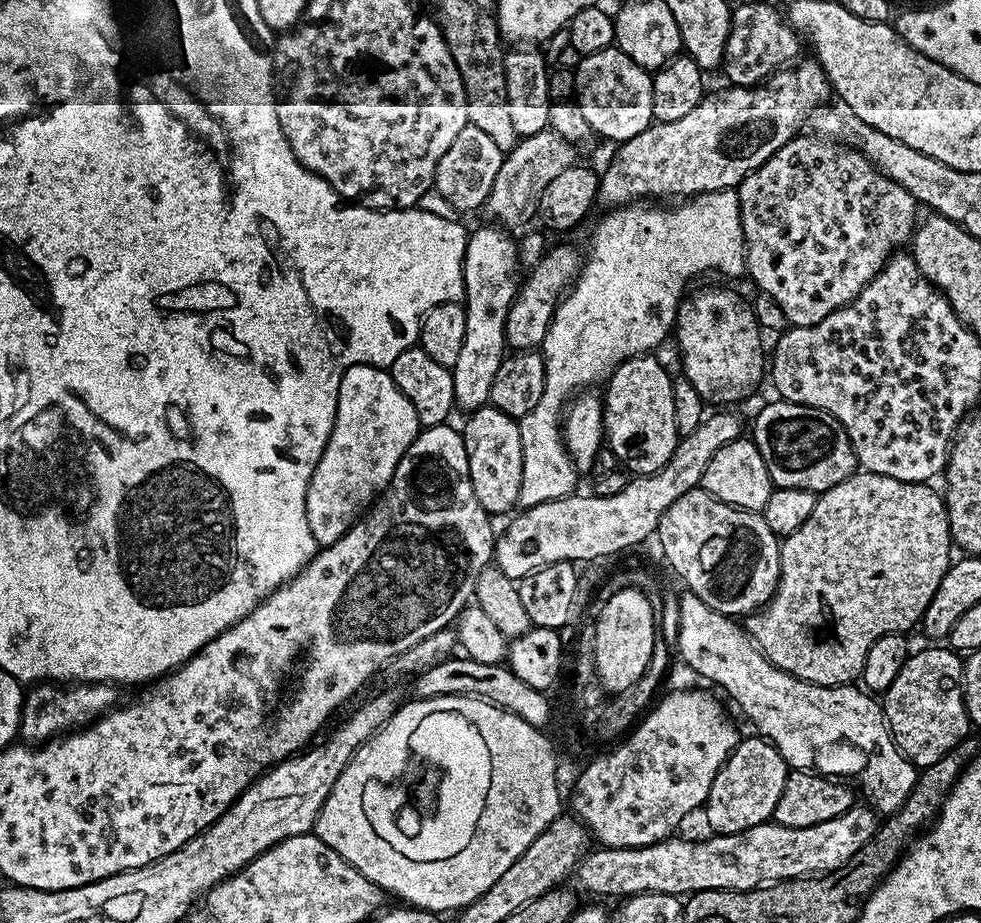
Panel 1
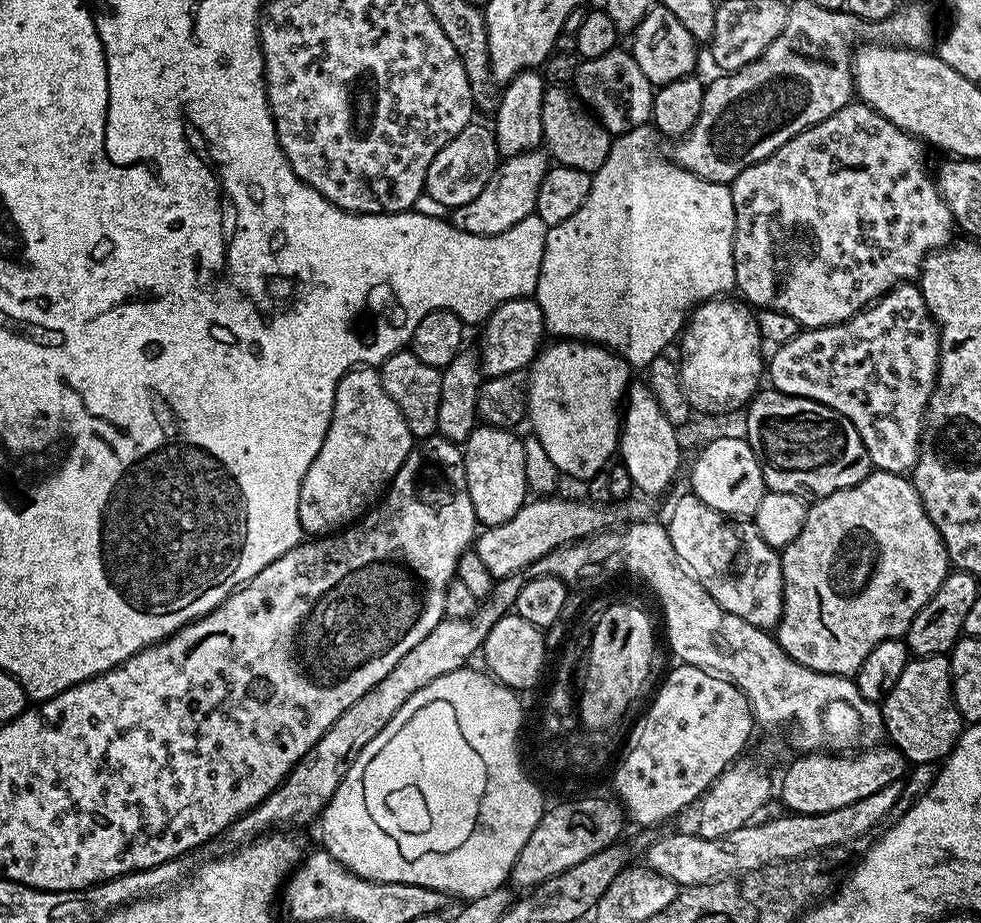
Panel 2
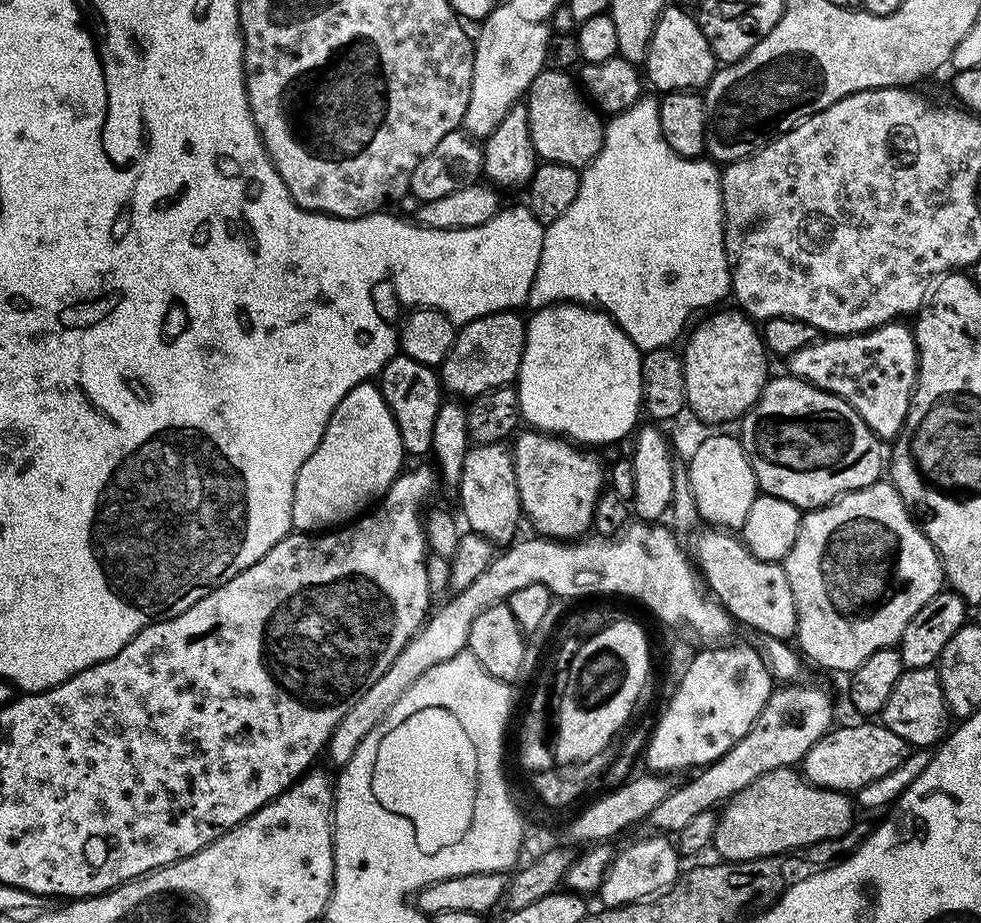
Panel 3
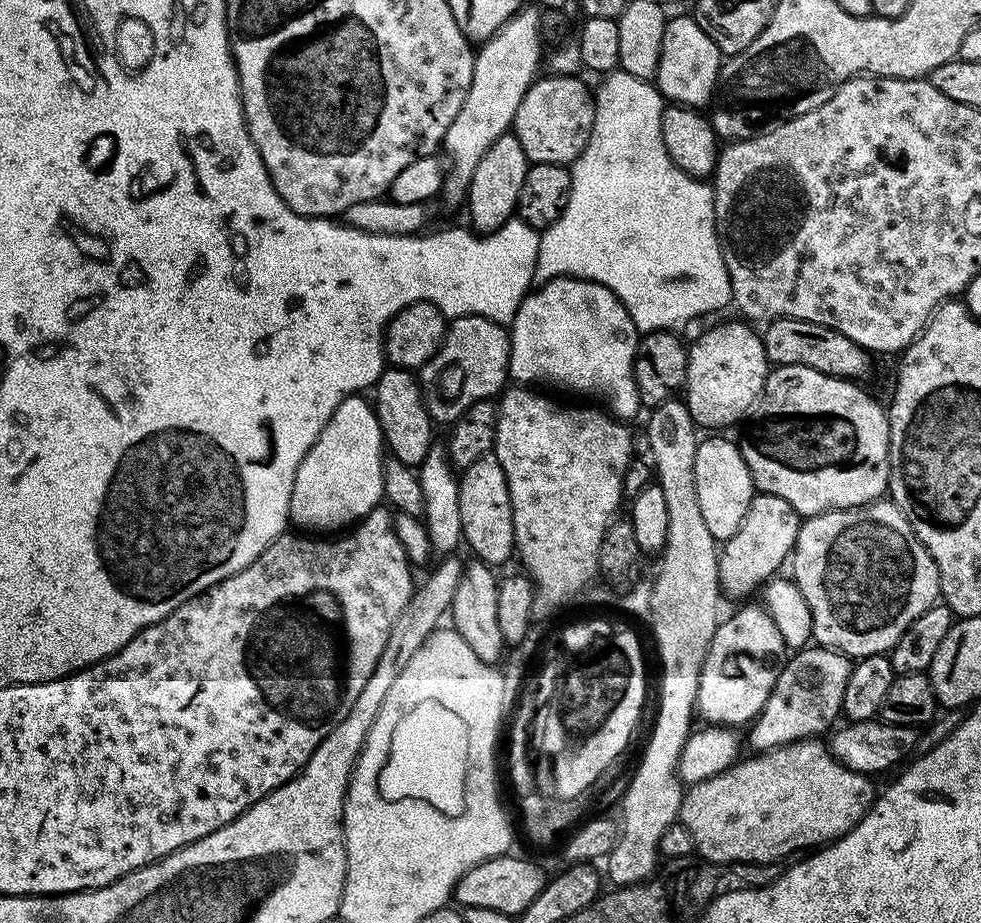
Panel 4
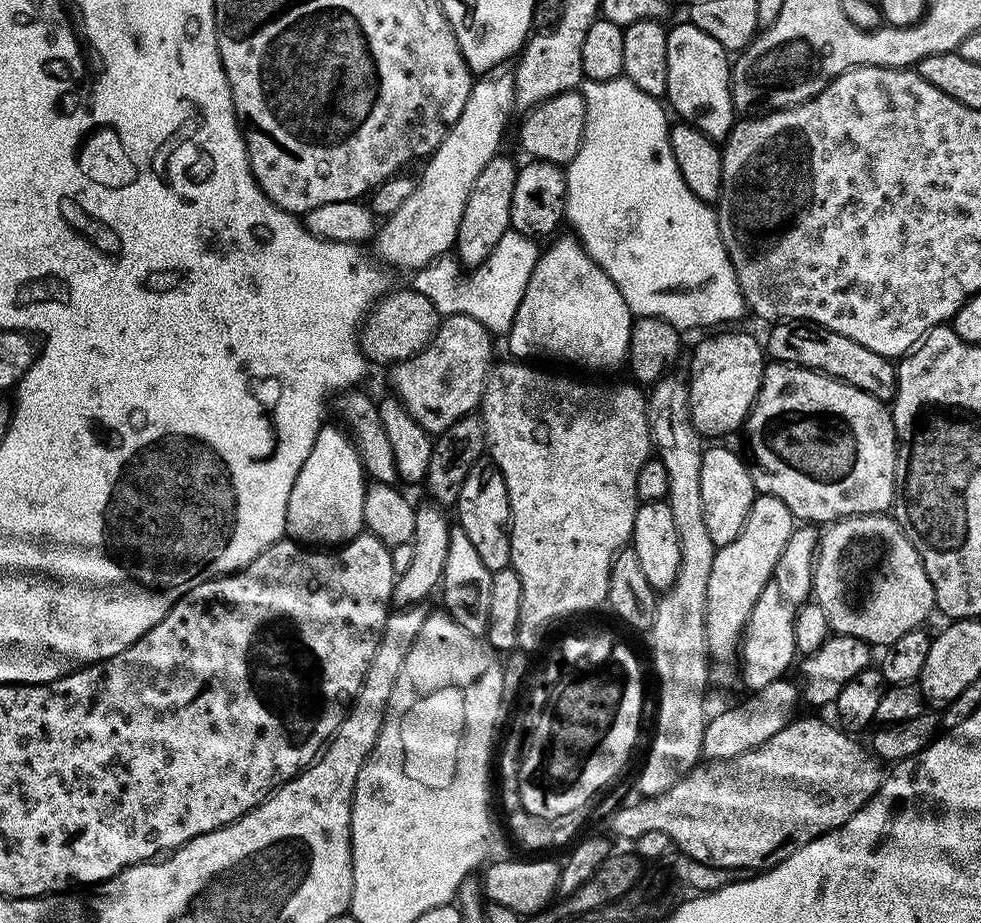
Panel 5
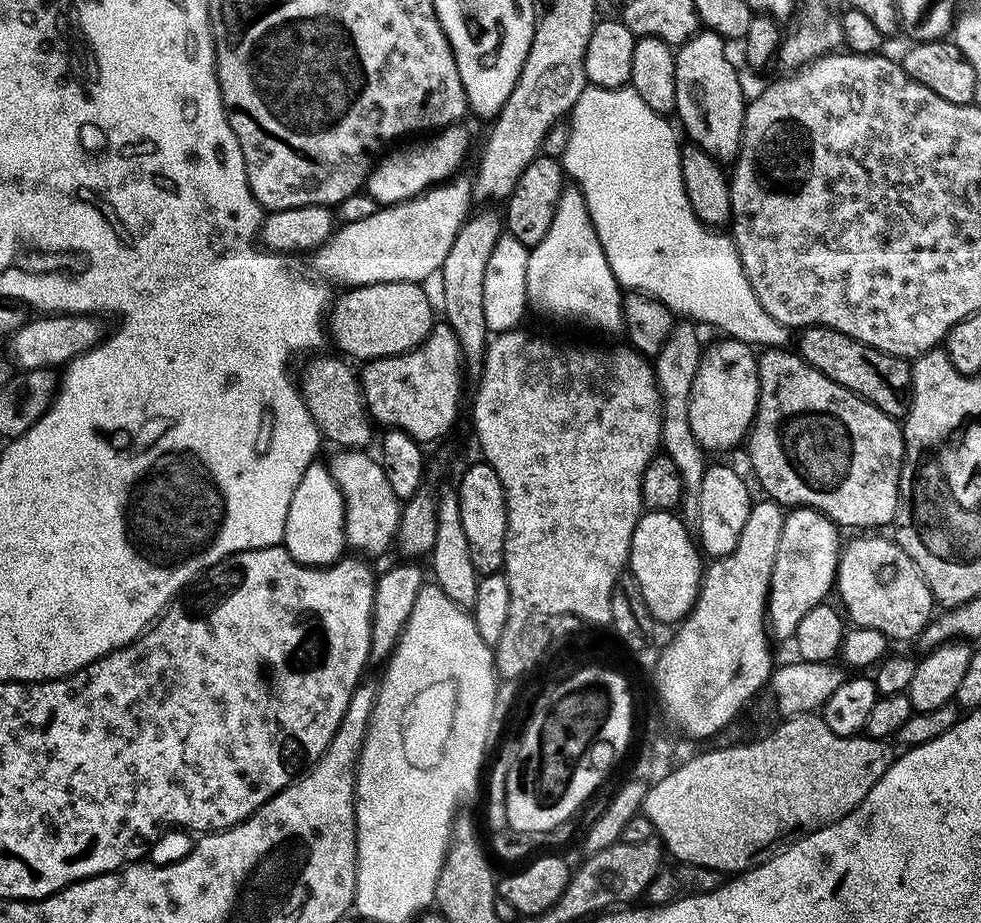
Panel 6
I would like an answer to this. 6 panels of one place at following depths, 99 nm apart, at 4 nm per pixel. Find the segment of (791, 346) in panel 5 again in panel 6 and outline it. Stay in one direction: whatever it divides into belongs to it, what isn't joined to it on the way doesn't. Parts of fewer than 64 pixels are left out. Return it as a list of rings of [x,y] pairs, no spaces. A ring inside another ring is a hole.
[[[817,324],[813,328],[803,329],[799,336],[798,354],[807,364],[826,374],[826,378],[878,406],[878,410],[890,417],[900,418],[907,413],[912,391],[912,365],[905,357],[886,354],[838,330],[823,328]]]

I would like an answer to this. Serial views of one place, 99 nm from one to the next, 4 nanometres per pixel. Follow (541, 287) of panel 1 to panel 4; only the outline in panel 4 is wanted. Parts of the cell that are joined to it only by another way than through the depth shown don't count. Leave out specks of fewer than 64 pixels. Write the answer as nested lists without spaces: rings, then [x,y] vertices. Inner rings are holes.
[[[458,316],[447,325],[440,349],[418,370],[420,389],[424,395],[424,405],[437,425],[451,425],[474,402],[492,400],[505,391],[510,380],[508,360],[512,357],[512,338],[505,325],[481,316]]]

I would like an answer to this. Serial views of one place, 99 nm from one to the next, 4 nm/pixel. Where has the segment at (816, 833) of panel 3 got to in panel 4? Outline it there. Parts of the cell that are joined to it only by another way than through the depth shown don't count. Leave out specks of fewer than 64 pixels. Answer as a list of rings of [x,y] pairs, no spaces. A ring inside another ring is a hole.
[[[820,738],[799,740],[781,748],[772,748],[769,752],[751,755],[750,758],[741,759],[706,782],[691,785],[684,793],[678,820],[690,830],[696,852],[707,863],[717,866],[772,864],[787,856],[795,857],[805,850],[819,849],[845,836],[872,809],[878,795],[871,775],[847,768],[832,755],[829,745]]]

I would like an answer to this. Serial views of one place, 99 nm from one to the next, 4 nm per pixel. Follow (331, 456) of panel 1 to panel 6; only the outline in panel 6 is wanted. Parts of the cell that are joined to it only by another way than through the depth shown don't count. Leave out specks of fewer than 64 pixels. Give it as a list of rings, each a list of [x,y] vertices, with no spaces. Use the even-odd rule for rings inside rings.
[[[314,462],[302,474],[302,482],[298,482],[298,490],[294,490],[294,498],[290,498],[290,510],[286,510],[286,526],[282,547],[300,564],[309,564],[311,568],[326,568],[335,564],[346,552],[344,539],[344,502],[343,494],[332,477],[327,463]]]

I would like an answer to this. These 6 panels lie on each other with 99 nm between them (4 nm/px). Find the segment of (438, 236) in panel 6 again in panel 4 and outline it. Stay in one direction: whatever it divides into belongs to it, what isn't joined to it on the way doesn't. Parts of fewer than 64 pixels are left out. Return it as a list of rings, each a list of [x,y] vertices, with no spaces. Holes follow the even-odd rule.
[[[525,6],[510,17],[489,40],[483,41],[475,53],[474,78],[470,82],[470,94],[466,94],[466,102],[462,102],[462,110],[450,122],[450,130],[444,135],[443,151],[452,152],[452,164],[447,169],[442,200],[448,204],[465,203],[470,186],[470,178],[474,178],[474,166],[482,162],[482,154],[498,142],[513,127],[515,111],[523,96],[537,79],[536,67],[541,67],[542,49],[539,34],[540,13],[535,7]]]

